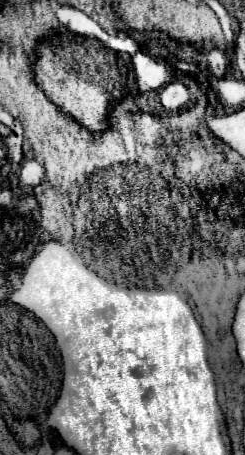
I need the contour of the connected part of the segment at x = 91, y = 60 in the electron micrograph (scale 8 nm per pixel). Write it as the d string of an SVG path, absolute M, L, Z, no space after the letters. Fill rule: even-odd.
M61 31L45 35L35 43L31 73L45 97L89 133L107 131L111 127L111 111L127 97L129 69L117 61L113 49L93 37Z

